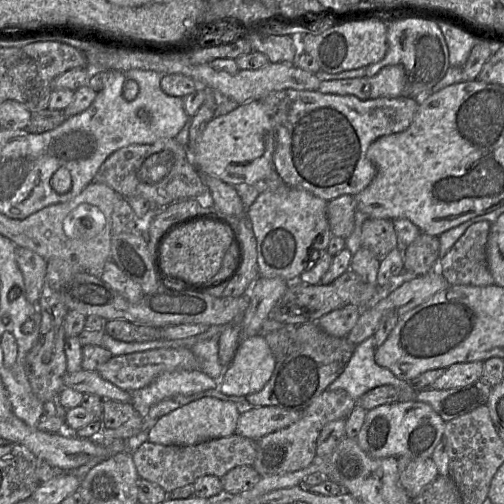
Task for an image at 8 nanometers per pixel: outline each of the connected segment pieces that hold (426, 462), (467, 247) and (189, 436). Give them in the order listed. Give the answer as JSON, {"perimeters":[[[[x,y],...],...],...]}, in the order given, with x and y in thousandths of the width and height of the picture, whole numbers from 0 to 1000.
{"perimeters":[[[[808,905],[790,909],[792,952],[812,984],[831,992],[839,970],[871,940],[857,907],[821,911]]],[[[968,438],[937,444],[873,512],[867,534],[891,565],[980,563],[966,512],[966,480],[974,446]]],[[[403,788],[313,829],[294,855],[294,875],[321,883],[387,883],[411,873],[468,861],[470,835],[478,821],[466,800]]]]}

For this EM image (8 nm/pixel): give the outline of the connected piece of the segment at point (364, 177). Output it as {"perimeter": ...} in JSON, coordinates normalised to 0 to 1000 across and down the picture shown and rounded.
{"perimeter":[[[583,177],[540,183],[514,200],[520,200],[546,260],[544,337],[573,371],[607,377],[649,401],[685,385],[706,389],[738,361],[746,333],[728,313],[734,286],[756,270],[808,256],[833,206],[833,198],[819,192],[718,198],[702,188]]]}

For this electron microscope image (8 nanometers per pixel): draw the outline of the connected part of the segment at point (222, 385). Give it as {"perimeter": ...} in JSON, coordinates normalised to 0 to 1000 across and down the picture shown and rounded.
{"perimeter":[[[522,665],[486,671],[458,720],[440,732],[431,770],[448,786],[488,788],[514,778],[538,750],[548,718]]]}

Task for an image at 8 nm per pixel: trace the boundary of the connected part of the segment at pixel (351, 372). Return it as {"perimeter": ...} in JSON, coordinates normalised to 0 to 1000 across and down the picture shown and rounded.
{"perimeter":[[[740,667],[706,685],[683,736],[653,772],[683,774],[712,802],[712,794],[746,768],[778,764],[798,770],[812,760],[788,750],[772,732],[744,718],[746,692]]]}

